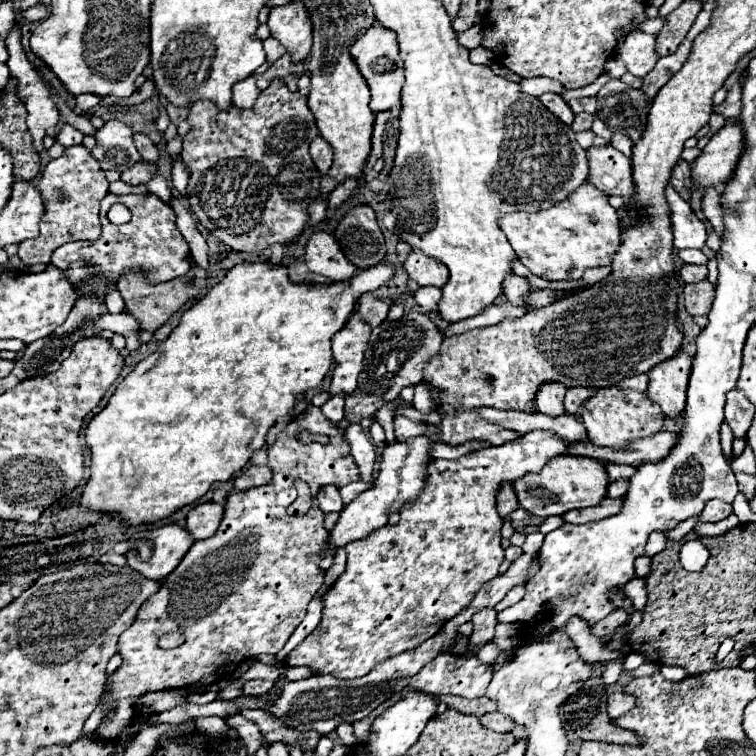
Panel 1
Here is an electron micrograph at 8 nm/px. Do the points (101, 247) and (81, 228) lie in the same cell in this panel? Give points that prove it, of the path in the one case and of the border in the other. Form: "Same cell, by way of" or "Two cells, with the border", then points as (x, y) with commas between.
Two cells, with the border (50, 263), (52, 254), (60, 246), (75, 241), (92, 241), (100, 236), (102, 233), (101, 218), (99, 217), (101, 201), (109, 193)

